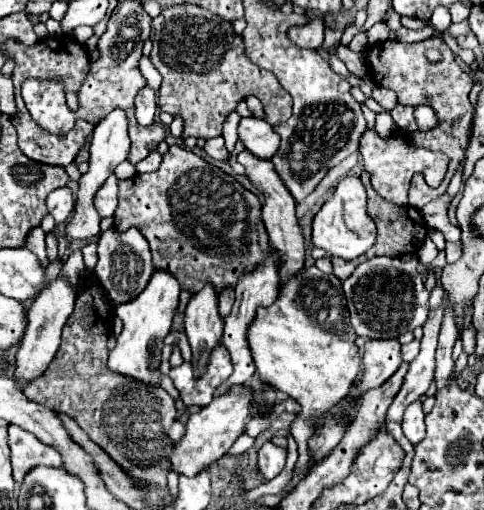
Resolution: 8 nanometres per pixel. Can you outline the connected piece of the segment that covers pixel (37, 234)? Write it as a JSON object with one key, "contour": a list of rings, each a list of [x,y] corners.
{"contour":[[[40,227],[32,229],[30,235],[28,235],[28,239],[26,239],[26,249],[32,251],[32,253],[38,257],[38,261],[40,261],[42,267],[48,267],[48,257],[46,257],[44,237],[46,237],[46,233],[44,233]]]}

